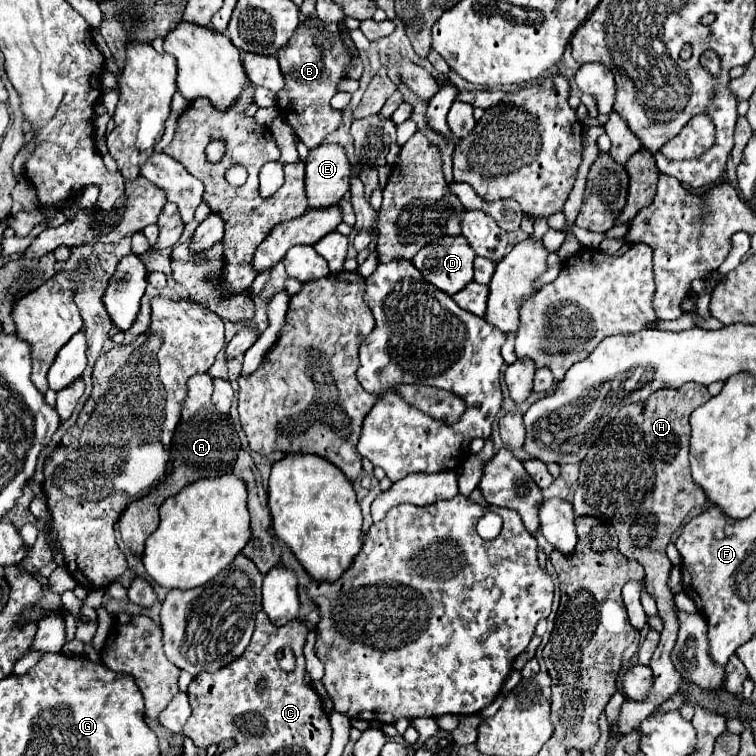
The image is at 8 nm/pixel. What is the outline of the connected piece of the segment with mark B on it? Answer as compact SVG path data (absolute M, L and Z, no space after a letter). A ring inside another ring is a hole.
M305 17L291 41L277 51L279 67L285 79L283 89L277 93L277 107L285 121L293 127L299 141L303 141L309 149L315 149L323 143L323 139L333 133L341 121L341 111L335 111L329 101L339 91L339 83L347 79L347 69L351 65L351 53L343 45L341 31L337 23L319 21L319 17Z

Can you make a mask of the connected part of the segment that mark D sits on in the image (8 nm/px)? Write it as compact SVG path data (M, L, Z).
M441 237L425 245L413 259L421 275L447 295L455 295L473 281L475 253L465 237Z

